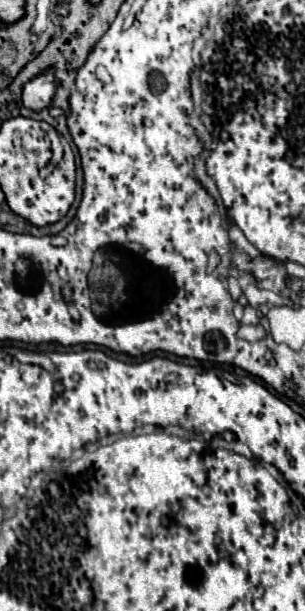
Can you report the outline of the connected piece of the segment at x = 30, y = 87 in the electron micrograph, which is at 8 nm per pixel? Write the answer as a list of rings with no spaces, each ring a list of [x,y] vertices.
[[[48,70],[48,72],[44,72],[44,74],[32,78],[30,82],[24,84],[22,102],[30,110],[42,110],[42,108],[50,106],[54,90],[56,90],[56,86],[54,86],[54,72]]]

